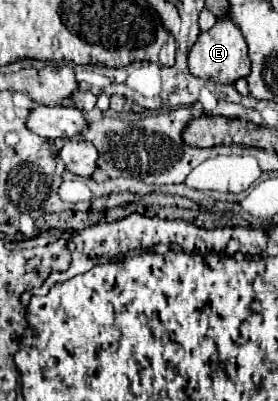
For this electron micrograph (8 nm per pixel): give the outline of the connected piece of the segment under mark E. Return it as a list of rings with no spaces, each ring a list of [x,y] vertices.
[[[218,19],[212,29],[202,31],[198,35],[198,41],[192,45],[192,51],[188,53],[188,69],[192,75],[216,83],[234,83],[240,77],[246,77],[250,73],[250,59],[240,29],[228,19]]]

